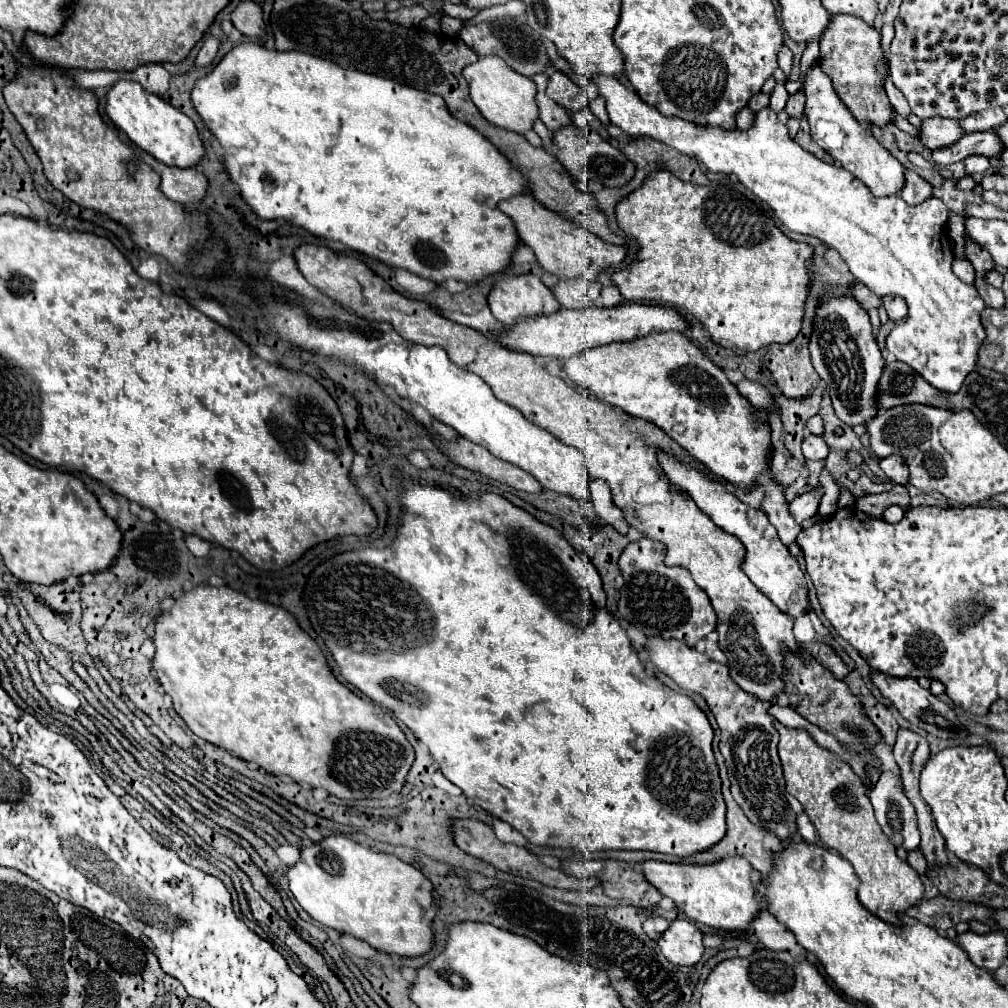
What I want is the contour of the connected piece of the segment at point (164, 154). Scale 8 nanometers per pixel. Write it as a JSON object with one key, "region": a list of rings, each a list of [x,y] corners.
{"region":[[[117,80],[105,96],[105,114],[119,130],[127,134],[127,138],[135,146],[149,152],[151,156],[155,156],[159,162],[167,166],[189,168],[195,166],[205,154],[203,142],[199,138],[193,120],[183,112],[179,112],[177,108],[173,108],[163,98],[159,98],[157,94],[149,94],[139,82]]]}

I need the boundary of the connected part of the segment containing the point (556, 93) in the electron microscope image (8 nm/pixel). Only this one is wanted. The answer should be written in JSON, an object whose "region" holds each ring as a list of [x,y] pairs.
{"region":[[[559,70],[549,74],[547,96],[551,100],[555,100],[557,104],[561,104],[569,112],[577,112],[583,106],[587,106],[587,98],[585,98],[583,90],[577,86],[577,82]]]}

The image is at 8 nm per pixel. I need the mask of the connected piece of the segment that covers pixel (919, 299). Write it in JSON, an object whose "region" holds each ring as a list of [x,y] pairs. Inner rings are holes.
{"region":[[[599,74],[591,76],[591,82],[597,86],[599,96],[605,98],[609,122],[619,126],[629,136],[651,136],[657,142],[663,142],[677,152],[705,164],[709,172],[723,172],[735,174],[739,182],[751,190],[761,202],[765,202],[775,218],[793,232],[809,234],[823,244],[833,246],[839,250],[843,262],[849,266],[851,274],[865,284],[877,296],[901,296],[907,300],[909,316],[903,324],[895,326],[885,340],[885,348],[901,362],[909,364],[915,372],[919,372],[931,386],[943,392],[957,392],[965,376],[977,364],[977,350],[981,340],[985,338],[985,330],[981,326],[979,314],[983,312],[985,304],[975,286],[963,284],[951,270],[953,264],[953,250],[947,238],[947,206],[939,198],[931,198],[923,204],[909,206],[899,196],[871,196],[869,188],[857,180],[845,168],[837,168],[815,158],[811,152],[803,150],[795,140],[789,138],[789,132],[783,124],[779,124],[777,114],[769,108],[757,112],[749,130],[725,130],[725,128],[707,128],[697,126],[687,120],[679,120],[673,116],[663,116],[655,106],[643,102],[633,90],[627,88],[615,76]]]}

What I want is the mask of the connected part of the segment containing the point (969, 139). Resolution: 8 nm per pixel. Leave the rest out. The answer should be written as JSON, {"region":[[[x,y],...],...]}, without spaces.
{"region":[[[973,132],[973,134],[963,134],[959,142],[947,146],[947,148],[937,148],[931,152],[931,160],[939,166],[949,166],[959,160],[965,160],[971,154],[979,156],[997,156],[1001,152],[1001,142],[993,132]]]}

